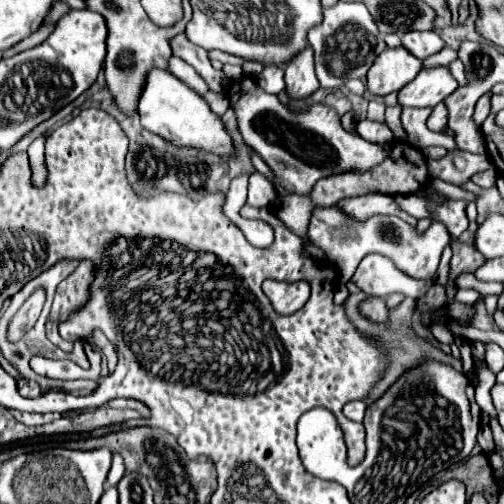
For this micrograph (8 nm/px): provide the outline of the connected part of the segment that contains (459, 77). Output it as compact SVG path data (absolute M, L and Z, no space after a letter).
M457 58L457 60L453 60L453 62L449 64L449 70L451 70L451 74L460 86L467 84L467 79L465 79L465 68L463 64L461 64L461 60L459 60L459 58Z

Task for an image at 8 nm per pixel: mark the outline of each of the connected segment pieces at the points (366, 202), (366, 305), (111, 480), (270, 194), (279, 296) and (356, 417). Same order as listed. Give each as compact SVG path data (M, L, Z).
M365 194L359 198L345 198L339 204L343 204L343 208L347 208L349 212L355 212L355 216L359 218L373 216L373 214L397 214L405 218L405 212L399 212L391 196L385 194Z
M365 298L363 302L359 302L359 312L371 322L381 322L381 324L389 322L389 310L379 298Z
M113 454L113 464L111 464L111 470L109 470L109 478L107 478L107 484L109 486L115 486L125 474L125 466L123 466L123 458L121 454Z
M253 174L249 178L249 196L247 196L247 204L253 208L269 208L271 202L275 200L275 190L271 186L271 182L267 182L261 174Z
M267 279L262 284L265 296L271 300L273 308L279 314L291 314L299 310L309 296L309 282L299 280L299 282L279 282Z
M359 400L347 402L347 404L343 406L343 414L345 414L349 420L353 420L353 422L361 422L361 420L363 420L363 414L365 414L365 408L367 408L365 402L359 402Z

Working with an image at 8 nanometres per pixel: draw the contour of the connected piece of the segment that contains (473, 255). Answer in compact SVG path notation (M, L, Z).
M451 242L451 248L453 248L453 258L451 258L451 272L449 272L449 284L447 284L447 296L449 300L453 298L455 294L455 276L461 274L461 272L475 272L479 268L479 264L483 264L483 256L477 252L477 248L473 246L467 246L467 244L461 244L461 242Z

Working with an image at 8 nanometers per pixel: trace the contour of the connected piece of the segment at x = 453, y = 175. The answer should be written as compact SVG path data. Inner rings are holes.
M449 150L441 159L427 159L427 166L431 176L451 182L455 186L469 182L471 176L477 172L495 168L487 153L471 154L465 150Z

